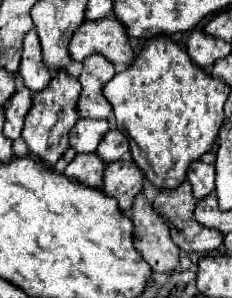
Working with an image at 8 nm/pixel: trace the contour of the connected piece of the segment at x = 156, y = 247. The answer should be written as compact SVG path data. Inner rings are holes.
M143 194L135 198L131 222L135 232L151 246L135 246L143 260L151 266L153 272L159 274L173 274L179 266L179 248L173 246L171 234L163 218L153 212L151 204L145 200Z

